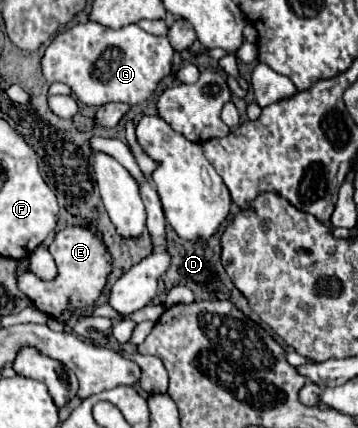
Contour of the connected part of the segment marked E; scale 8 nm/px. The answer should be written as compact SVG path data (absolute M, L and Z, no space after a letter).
M85 222L83 226L67 226L65 230L61 230L55 242L49 246L49 250L55 258L59 274L53 280L45 282L37 278L31 270L27 270L19 276L19 290L33 302L37 310L41 310L51 318L63 320L65 314L75 310L85 310L101 296L107 278L111 274L113 260L101 240L101 234L89 222Z

